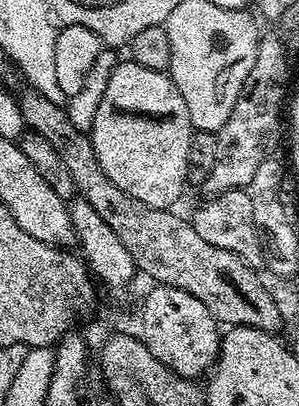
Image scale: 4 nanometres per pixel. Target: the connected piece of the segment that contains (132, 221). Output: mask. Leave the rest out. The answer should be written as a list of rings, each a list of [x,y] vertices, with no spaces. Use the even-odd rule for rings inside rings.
[[[24,88],[23,94],[17,97],[17,113],[27,124],[26,128],[49,139],[53,151],[61,155],[61,163],[69,170],[78,196],[89,199],[89,203],[113,232],[121,238],[122,245],[133,255],[133,263],[140,274],[152,277],[152,282],[169,287],[177,287],[181,291],[189,291],[193,299],[201,299],[205,307],[209,307],[209,315],[213,315],[220,326],[234,327],[244,325],[260,329],[266,333],[278,334],[283,325],[283,313],[275,302],[275,297],[263,286],[256,270],[247,265],[233,251],[225,251],[222,247],[213,247],[213,243],[201,239],[186,216],[178,217],[171,209],[154,209],[141,199],[133,199],[105,171],[101,171],[101,163],[97,163],[97,151],[93,151],[93,143],[88,134],[77,131],[69,119],[63,105],[45,99],[35,89]]]

